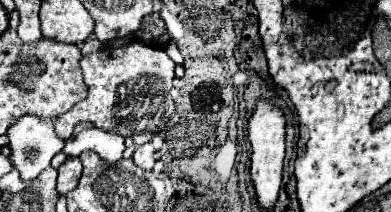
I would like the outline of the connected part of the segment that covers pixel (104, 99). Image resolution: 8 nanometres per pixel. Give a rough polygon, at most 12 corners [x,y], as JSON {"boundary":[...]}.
{"boundary":[[137,41],[81,59],[87,97],[55,119],[151,141],[175,61]]}

